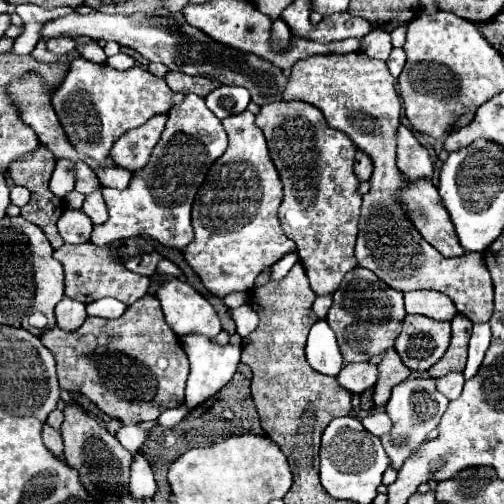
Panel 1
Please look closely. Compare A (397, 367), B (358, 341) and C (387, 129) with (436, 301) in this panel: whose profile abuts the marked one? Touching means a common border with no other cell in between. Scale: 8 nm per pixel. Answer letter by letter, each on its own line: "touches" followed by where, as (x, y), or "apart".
A: apart
B: touches (404, 303)
C: touches (439, 291)

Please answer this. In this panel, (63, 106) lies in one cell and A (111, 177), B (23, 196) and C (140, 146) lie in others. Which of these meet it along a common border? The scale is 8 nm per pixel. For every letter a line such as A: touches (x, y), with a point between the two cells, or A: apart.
A: touches (104, 165)
B: apart
C: touches (131, 129)

